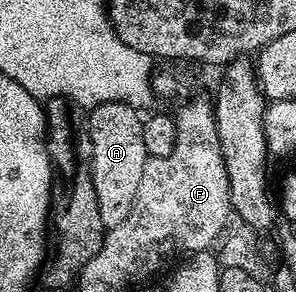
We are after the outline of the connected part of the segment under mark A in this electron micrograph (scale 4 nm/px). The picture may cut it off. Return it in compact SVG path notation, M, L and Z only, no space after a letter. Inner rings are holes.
M122 102L99 104L87 116L86 135L90 141L90 167L94 194L98 198L98 214L102 214L105 229L110 229L126 222L126 214L130 214L138 194L142 169L150 155L144 141L145 121L137 109Z

